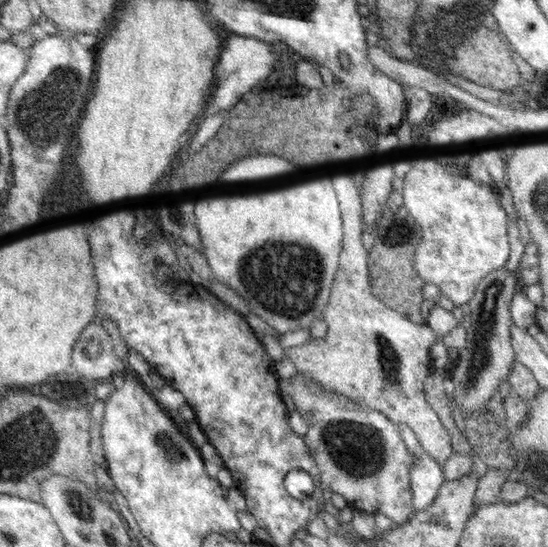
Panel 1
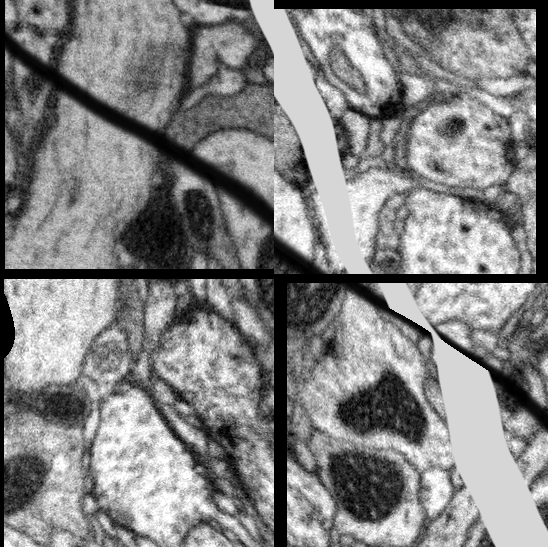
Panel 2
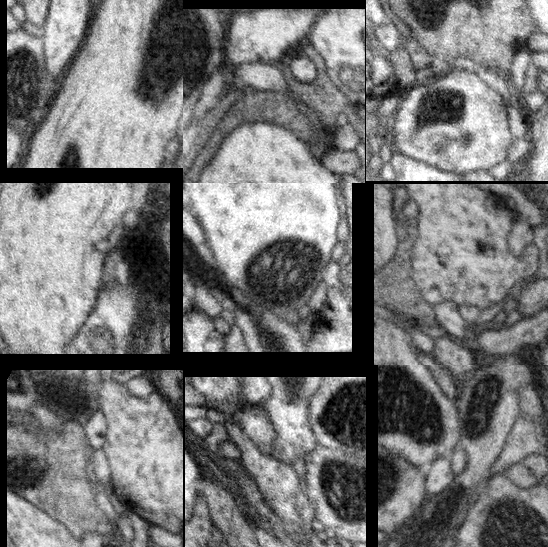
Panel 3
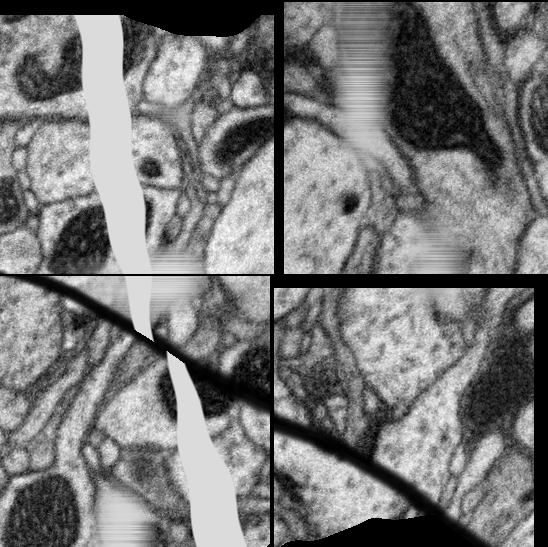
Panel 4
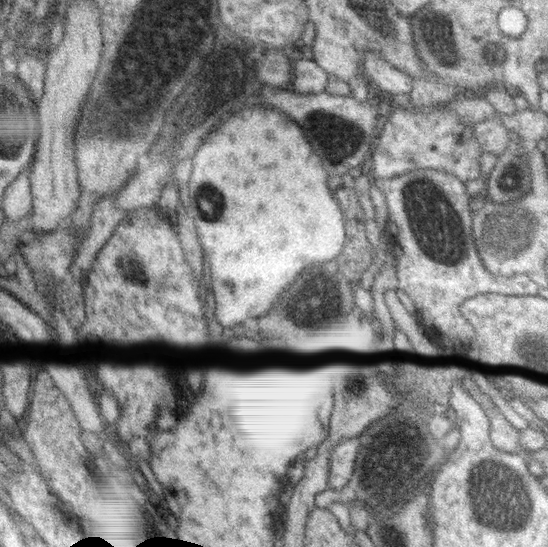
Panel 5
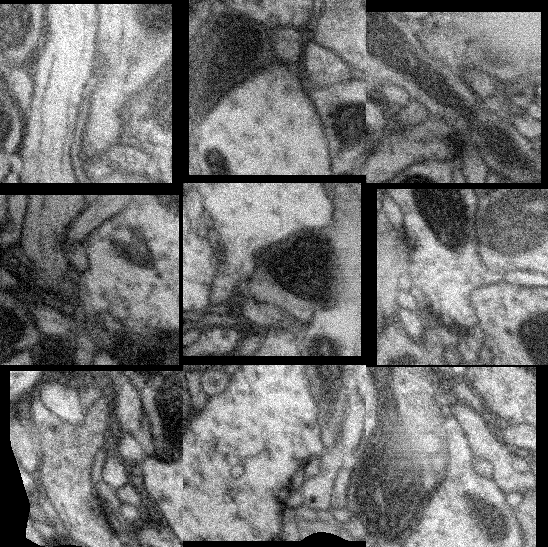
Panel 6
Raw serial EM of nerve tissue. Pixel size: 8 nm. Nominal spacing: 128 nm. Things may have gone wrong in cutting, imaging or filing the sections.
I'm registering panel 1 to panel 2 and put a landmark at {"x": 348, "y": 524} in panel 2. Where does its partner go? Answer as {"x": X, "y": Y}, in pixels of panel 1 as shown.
{"x": 333, "y": 490}

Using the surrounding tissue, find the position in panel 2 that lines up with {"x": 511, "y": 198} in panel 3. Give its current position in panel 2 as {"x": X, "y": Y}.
{"x": 503, "y": 206}

